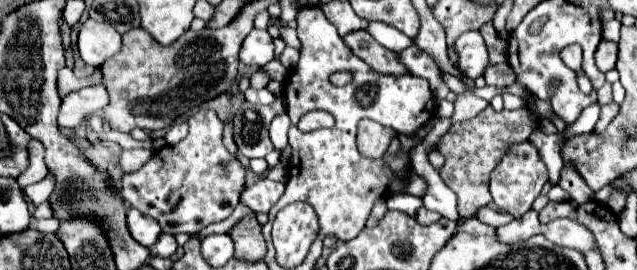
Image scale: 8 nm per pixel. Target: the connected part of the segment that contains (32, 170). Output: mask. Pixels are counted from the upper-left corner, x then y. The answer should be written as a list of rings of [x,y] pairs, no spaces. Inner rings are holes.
[[[30,140],[28,152],[30,152],[30,164],[28,164],[26,172],[22,176],[18,176],[18,184],[22,188],[26,188],[28,184],[40,182],[48,174],[46,166],[44,166],[44,144],[38,140]]]

